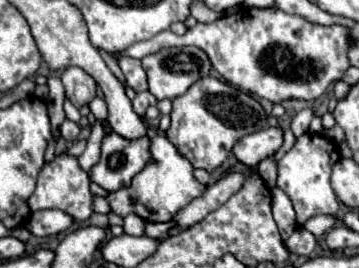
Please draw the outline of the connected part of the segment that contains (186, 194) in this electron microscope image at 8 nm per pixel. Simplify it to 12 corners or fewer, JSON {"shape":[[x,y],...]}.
{"shape":[[153,136],[149,164],[107,194],[111,212],[145,222],[205,192],[189,160]]}

